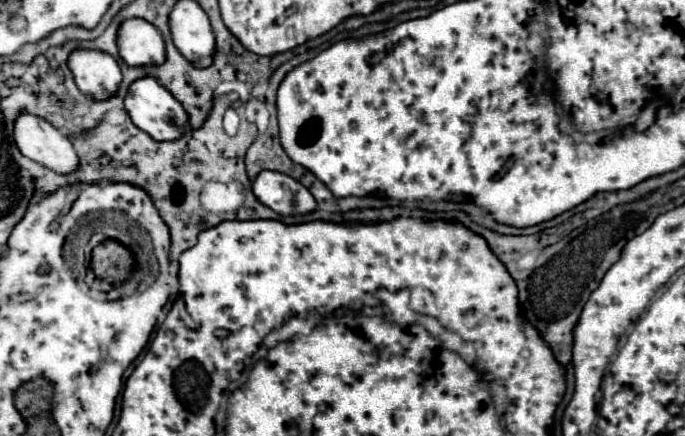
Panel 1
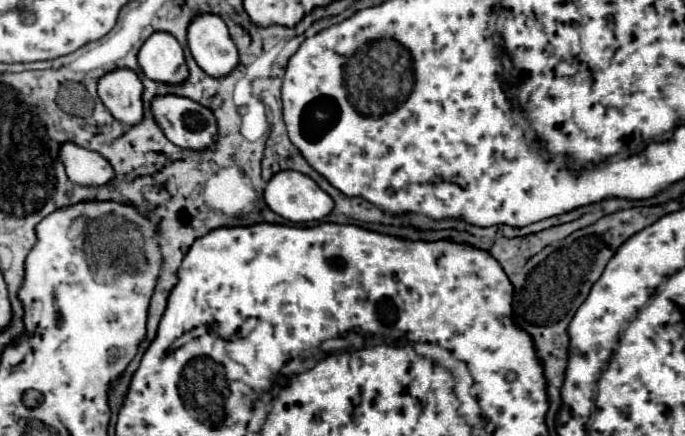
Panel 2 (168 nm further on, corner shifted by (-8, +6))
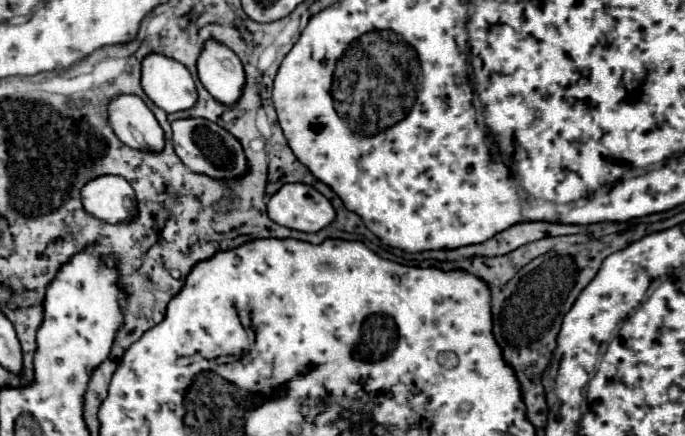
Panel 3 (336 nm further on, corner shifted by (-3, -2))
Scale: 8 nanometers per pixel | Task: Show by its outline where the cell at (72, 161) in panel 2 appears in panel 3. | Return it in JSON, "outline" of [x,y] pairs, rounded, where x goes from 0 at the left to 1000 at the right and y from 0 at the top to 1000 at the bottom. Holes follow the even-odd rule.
{"outline":[[[175,404],[131,413],[120,431],[120,468],[128,491],[158,514],[196,509],[201,495],[196,431]]]}

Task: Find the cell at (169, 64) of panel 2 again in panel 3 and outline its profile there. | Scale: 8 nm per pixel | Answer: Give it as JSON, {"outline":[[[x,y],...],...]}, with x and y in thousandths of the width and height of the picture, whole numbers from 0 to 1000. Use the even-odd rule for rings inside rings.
{"outline":[[[219,124],[207,142],[207,202],[245,261],[277,252],[289,229],[286,193],[272,151],[234,124]]]}

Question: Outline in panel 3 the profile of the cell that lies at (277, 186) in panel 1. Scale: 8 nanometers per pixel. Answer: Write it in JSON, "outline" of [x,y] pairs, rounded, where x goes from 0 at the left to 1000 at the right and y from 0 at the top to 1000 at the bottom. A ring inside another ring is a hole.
{"outline":[[[423,422],[412,427],[412,436],[391,459],[391,495],[426,528],[464,532],[488,505],[491,486],[479,454],[455,427]]]}

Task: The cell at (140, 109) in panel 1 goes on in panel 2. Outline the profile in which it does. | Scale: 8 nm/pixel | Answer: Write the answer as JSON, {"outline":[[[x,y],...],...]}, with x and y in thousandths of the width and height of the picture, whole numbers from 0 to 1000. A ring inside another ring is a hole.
{"outline":[[[241,216],[241,220],[226,220],[220,229],[220,261],[229,280],[229,289],[238,298],[238,307],[264,339],[279,339],[279,344],[299,344],[302,335],[311,330],[308,312],[317,303],[317,284],[311,271],[311,257],[291,234],[282,234],[267,220],[255,216]]]}

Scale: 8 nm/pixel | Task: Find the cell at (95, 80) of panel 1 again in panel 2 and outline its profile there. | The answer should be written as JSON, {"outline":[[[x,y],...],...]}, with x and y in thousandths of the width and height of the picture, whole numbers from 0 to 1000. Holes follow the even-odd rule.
{"outline":[[[168,156],[150,170],[142,188],[142,216],[156,252],[182,284],[197,284],[209,271],[206,234],[209,193],[203,174],[188,156]]]}

